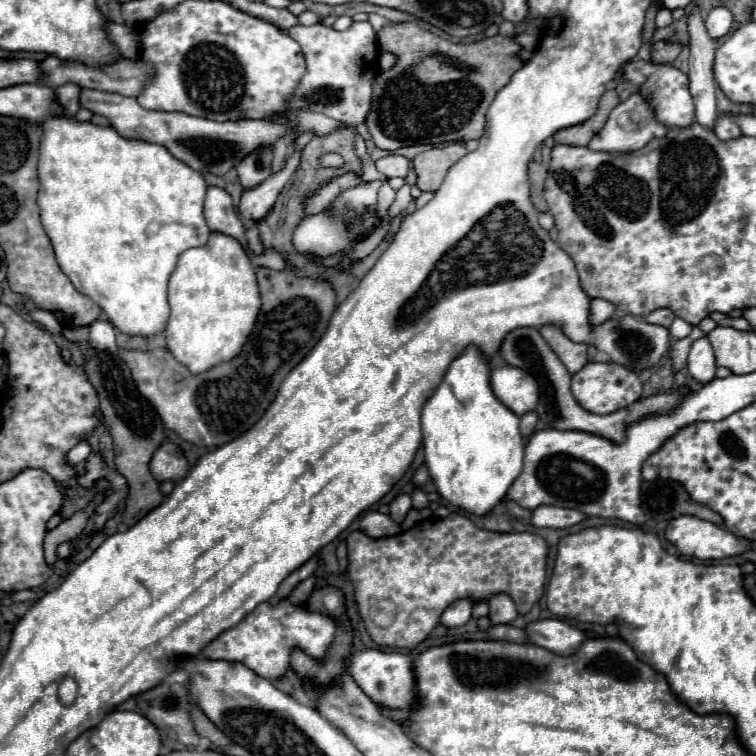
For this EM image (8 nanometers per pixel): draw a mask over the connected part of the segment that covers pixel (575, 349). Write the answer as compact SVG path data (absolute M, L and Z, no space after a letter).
M546 324L540 328L540 334L550 344L550 348L558 354L558 358L562 360L562 364L568 368L570 374L576 374L588 362L586 344L572 342L558 326Z

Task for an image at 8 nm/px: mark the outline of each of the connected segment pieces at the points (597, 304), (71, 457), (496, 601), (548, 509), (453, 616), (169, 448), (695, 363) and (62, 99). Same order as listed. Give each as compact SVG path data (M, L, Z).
M592 298L590 300L590 326L598 326L602 322L606 322L608 318L614 316L616 306L602 300L602 298Z
M80 442L80 444L76 444L72 450L68 450L66 452L66 456L64 456L64 462L66 464L70 464L70 466L80 466L86 458L88 458L88 454L90 454L90 444L88 442Z
M498 594L498 596L490 598L488 606L490 606L490 624L492 626L510 624L518 616L512 598L506 596L506 594Z
M538 506L538 510L532 510L530 524L536 528L568 528L580 520L584 520L584 514L578 510L562 506Z
M456 600L454 604L450 604L442 616L440 616L440 624L446 628L456 628L456 626L464 626L470 620L472 614L472 600Z
M166 440L152 456L150 460L150 472L154 474L156 482L164 480L180 480L188 472L188 460L182 454L182 450L172 442Z
M706 336L698 338L692 348L690 348L690 356L688 356L688 364L686 364L688 372L694 376L694 380L708 384L710 380L714 380L716 374L716 364L714 364L714 350L710 346L710 340Z
M64 84L64 86L58 86L54 90L56 94L56 102L60 104L62 108L62 114L64 116L74 116L78 110L80 110L80 104L78 104L78 96L80 96L80 88L74 86L74 84Z

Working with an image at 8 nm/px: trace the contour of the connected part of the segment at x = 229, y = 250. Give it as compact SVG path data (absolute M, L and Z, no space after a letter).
M212 232L208 244L202 248L190 248L178 258L178 266L170 276L168 284L168 302L170 302L170 320L166 326L166 344L168 350L186 366L192 374L202 374L230 358L236 358L250 336L254 322L260 312L260 292L256 282L256 268L246 256L238 240L226 234Z

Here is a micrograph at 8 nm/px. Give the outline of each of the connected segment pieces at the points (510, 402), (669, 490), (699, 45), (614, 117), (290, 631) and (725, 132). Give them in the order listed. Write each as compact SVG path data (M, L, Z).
M500 364L492 368L492 390L502 404L506 404L514 414L522 416L536 408L538 402L538 382L526 370Z
M658 478L648 482L646 492L642 492L642 500L644 500L644 510L648 510L650 516L658 520L666 520L666 518L672 520L682 514L692 514L702 520L722 524L722 518L716 512L694 502L688 496L688 492L678 482L672 482L672 480Z
M694 4L686 16L688 20L688 48L690 48L690 94L696 104L696 122L714 128L714 118L718 118L716 108L716 82L712 76L714 50L718 40L710 38L706 32L700 8Z
M632 92L628 100L620 102L608 116L602 130L590 140L590 150L602 150L602 152L634 152L644 148L652 138L666 136L668 126L664 126L660 120L656 120L648 100L640 92Z
M282 598L276 606L268 602L260 604L238 626L222 632L214 642L210 642L202 650L202 658L242 662L266 680L280 680L290 668L290 654L294 648L300 648L316 662L322 662L322 658L326 658L330 644L334 642L334 636L336 622L330 616L318 614L304 604L290 604L288 598Z
M720 116L718 122L716 122L716 128L714 128L714 134L720 138L720 140L734 140L734 138L742 138L742 130L738 130L738 124L736 122L730 122L730 118L724 118Z

